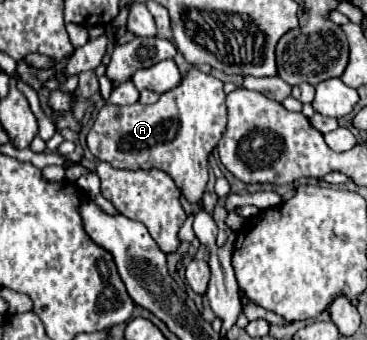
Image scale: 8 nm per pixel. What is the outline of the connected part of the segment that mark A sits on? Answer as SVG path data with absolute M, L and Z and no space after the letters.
M191 67L181 83L163 93L153 105L103 105L87 133L87 147L99 161L107 161L117 169L165 171L179 185L181 195L201 207L209 155L223 137L223 129L227 129L225 97L221 79Z

